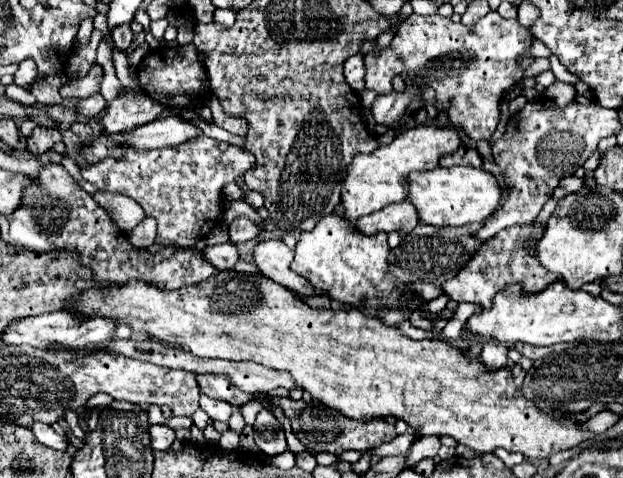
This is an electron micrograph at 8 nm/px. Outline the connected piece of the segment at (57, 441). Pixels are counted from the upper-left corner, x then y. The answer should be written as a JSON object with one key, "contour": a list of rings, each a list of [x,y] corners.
{"contour":[[[35,422],[35,424],[31,426],[31,430],[33,430],[35,438],[37,438],[39,442],[43,442],[45,446],[55,448],[55,450],[65,450],[65,448],[67,448],[67,438],[61,436],[61,434],[57,434],[49,424]]]}

